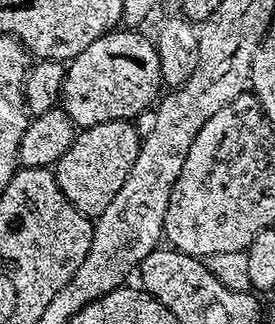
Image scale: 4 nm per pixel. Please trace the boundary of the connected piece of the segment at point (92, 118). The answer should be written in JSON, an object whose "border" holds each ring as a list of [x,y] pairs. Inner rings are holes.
{"border":[[[124,29],[104,34],[74,60],[74,72],[71,71],[62,92],[63,105],[69,117],[83,127],[136,120],[143,110],[155,104],[160,85],[166,81],[157,43],[136,30]]]}

